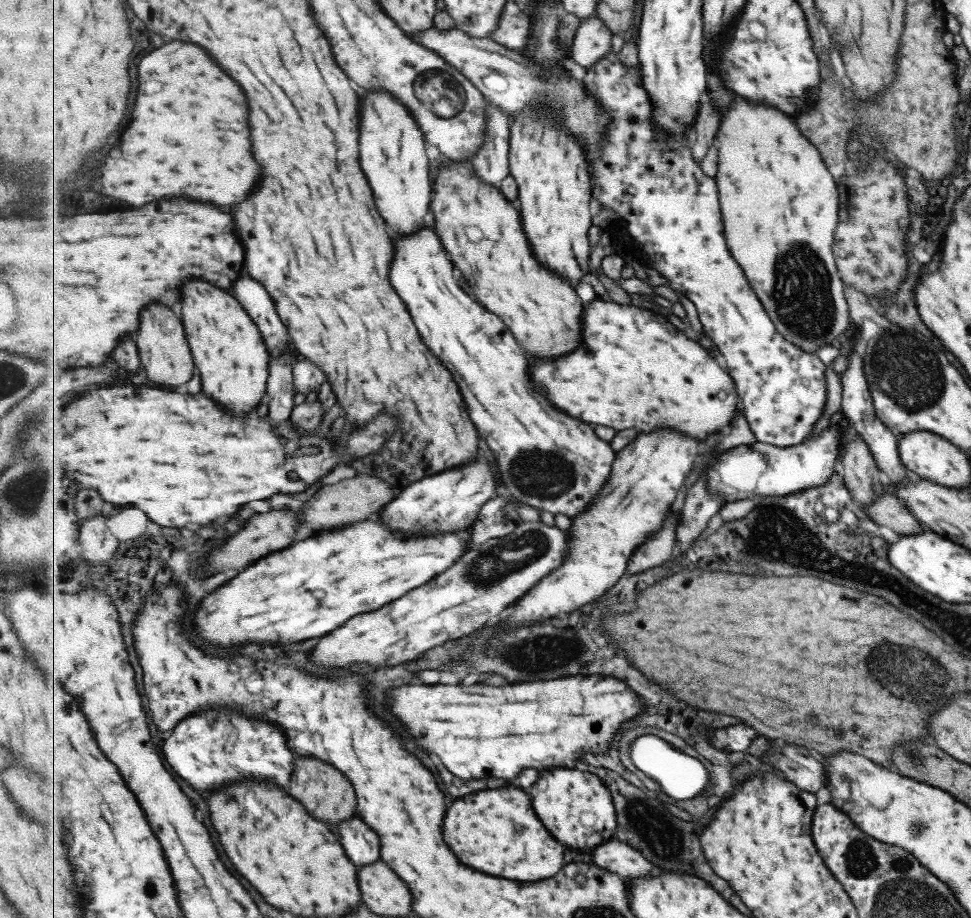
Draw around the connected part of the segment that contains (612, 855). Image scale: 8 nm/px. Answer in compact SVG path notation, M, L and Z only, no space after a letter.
M617 836L595 847L591 854L593 863L627 880L649 877L658 872L657 867L641 851Z

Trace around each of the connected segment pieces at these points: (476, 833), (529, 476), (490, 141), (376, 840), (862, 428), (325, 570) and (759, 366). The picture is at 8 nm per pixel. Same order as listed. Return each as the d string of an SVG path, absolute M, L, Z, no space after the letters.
M497 788L497 790L481 790L469 796L463 796L451 806L451 812L447 812L447 824L445 824L445 836L447 844L455 848L455 854L463 864L477 868L479 872L491 874L491 876L503 876L509 880L521 880L521 882L539 882L545 878L553 878L561 872L565 866L565 846L563 842L557 842L555 836L545 828L545 824L539 820L539 816L533 810L531 796L519 788Z
M425 226L411 235L397 235L393 238L395 247L391 284L405 300L425 344L453 373L463 396L467 398L475 426L483 430L481 437L487 440L487 446L494 453L501 479L509 494L538 510L561 513L570 518L587 512L611 479L618 452L609 441L597 435L591 423L585 424L577 418L571 418L533 390L529 380L529 362L521 352L513 331L499 316L477 299L473 300L459 286L459 280L453 274L455 263L450 260L436 228Z
M487 102L487 131L485 143L473 155L470 162L475 168L475 174L491 185L501 186L503 179L511 175L509 154L511 123L509 115L503 113L497 105Z
M357 814L345 819L336 827L347 856L357 865L365 866L381 859L382 842L380 834Z
M848 349L845 357L846 368L840 377L842 391L839 418L850 427L851 431L857 433L865 441L875 464L885 473L885 484L890 484L890 486L897 485L897 481L903 479L903 475L908 474L906 468L899 461L897 440L881 420L875 416L872 400L862 371L861 357L853 349Z
M375 516L375 520L369 518L343 528L315 533L271 556L260 558L259 562L247 567L249 570L237 574L229 586L223 586L215 594L207 596L207 602L203 602L203 608L199 608L195 616L197 630L205 642L215 642L213 646L227 648L243 642L254 642L262 646L321 638L337 631L338 627L343 627L354 616L379 610L443 574L457 560L461 560L465 552L473 549L469 548L471 529L472 527L462 531L439 531L433 536L417 535L395 531L383 519Z
M611 51L605 59L586 69L582 84L587 92L601 100L603 110L613 118L607 139L593 163L592 188L593 198L601 204L601 208L613 210L617 215L616 223L607 229L612 234L616 251L628 249L631 255L637 256L637 261L657 270L669 281L670 288L694 304L703 333L709 335L725 355L727 370L735 380L745 416L758 442L783 448L806 442L827 399L826 367L815 353L805 351L779 332L763 301L751 287L745 270L731 253L716 177L707 176L701 170L691 146L687 146L681 135L671 141L657 135L653 123L653 99L643 84L641 68L627 67L621 56Z

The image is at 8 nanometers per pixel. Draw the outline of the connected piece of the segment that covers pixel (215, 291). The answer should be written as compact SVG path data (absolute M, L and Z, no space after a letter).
M187 280L181 294L181 312L187 324L195 366L199 366L203 378L203 390L211 392L215 400L231 408L235 414L249 412L261 402L261 398L266 398L270 378L271 353L261 329L234 293L217 288L207 280Z

